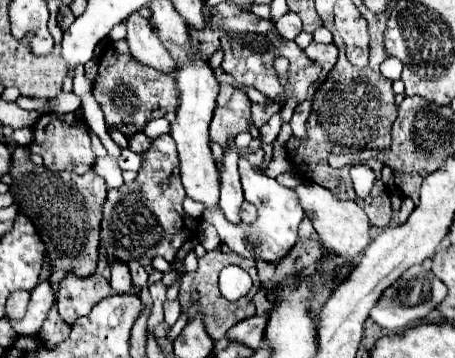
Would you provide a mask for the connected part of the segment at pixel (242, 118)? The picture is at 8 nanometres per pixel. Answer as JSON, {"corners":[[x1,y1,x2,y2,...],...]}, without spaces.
{"corners":[[234,91,232,103,228,107,218,107,216,115,210,123,210,139,222,147,228,147,228,143,242,131,248,129,250,121,250,101,242,91]]}

